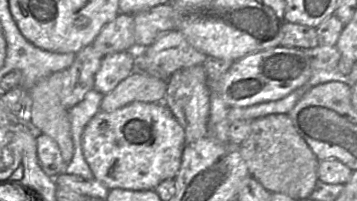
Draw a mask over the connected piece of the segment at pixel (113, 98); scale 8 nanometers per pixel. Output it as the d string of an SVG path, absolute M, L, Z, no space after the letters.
M135 70L103 97L100 108L113 112L133 102L159 103L165 98L167 82L141 70Z

